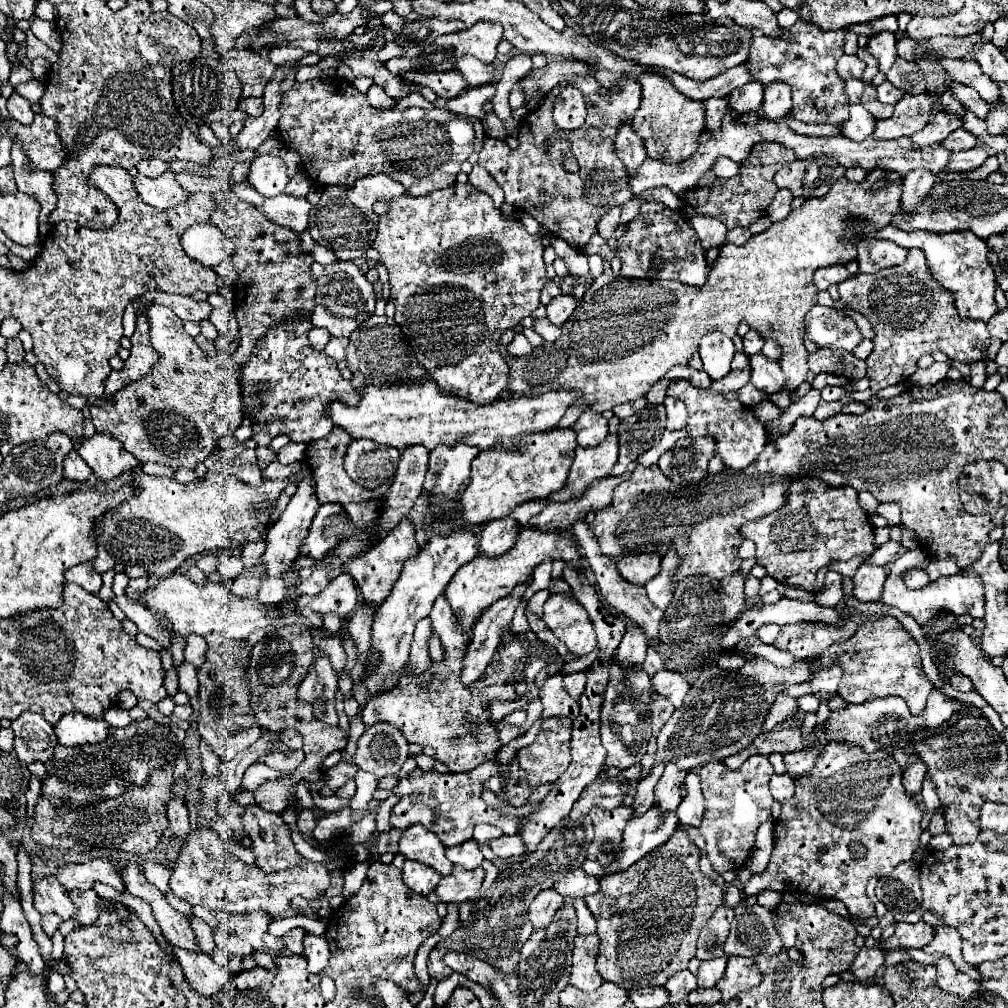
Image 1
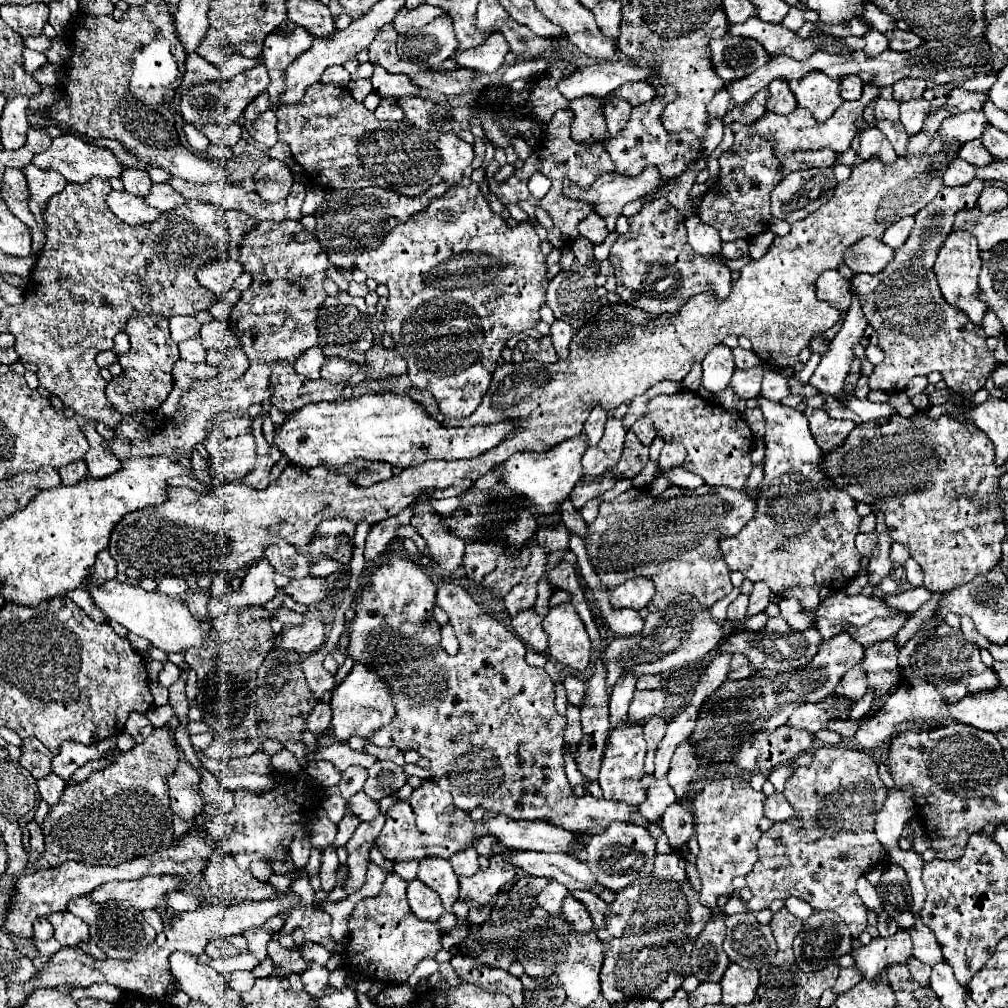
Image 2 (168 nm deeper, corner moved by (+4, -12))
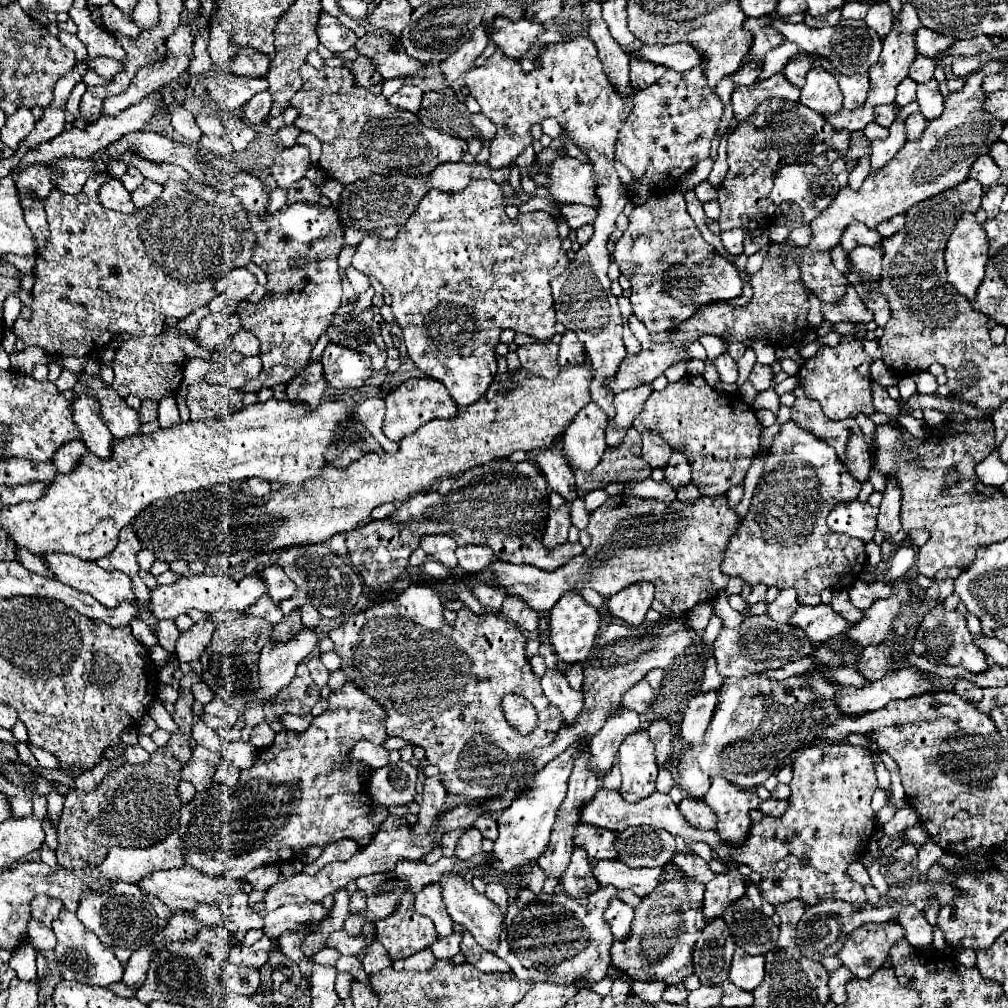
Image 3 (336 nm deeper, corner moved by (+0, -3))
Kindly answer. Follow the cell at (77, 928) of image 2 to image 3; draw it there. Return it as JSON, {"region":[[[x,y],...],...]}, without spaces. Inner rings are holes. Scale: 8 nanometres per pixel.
{"region":[[[62,909],[58,919],[52,923],[52,929],[58,937],[58,945],[56,945],[56,957],[60,957],[60,971],[64,979],[76,979],[76,981],[86,981],[86,983],[94,983],[94,985],[102,985],[108,987],[110,983],[122,981],[122,973],[124,967],[122,963],[116,959],[116,955],[112,953],[112,949],[108,949],[92,931],[88,931],[80,919],[76,917],[76,913]]]}

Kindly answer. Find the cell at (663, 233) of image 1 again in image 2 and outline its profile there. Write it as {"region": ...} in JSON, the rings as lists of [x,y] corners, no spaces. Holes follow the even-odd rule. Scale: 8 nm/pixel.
{"region":[[[666,198],[646,202],[640,212],[628,218],[630,230],[618,236],[610,250],[610,262],[618,280],[616,292],[624,304],[658,316],[676,314],[686,300],[700,292],[714,292],[718,298],[730,296],[732,272],[718,258],[698,256],[690,248],[684,218]]]}

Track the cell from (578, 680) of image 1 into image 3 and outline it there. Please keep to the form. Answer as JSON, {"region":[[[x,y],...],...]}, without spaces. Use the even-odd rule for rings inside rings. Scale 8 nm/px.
{"region":[[[578,663],[570,665],[570,667],[566,669],[564,675],[566,675],[570,687],[574,687],[574,689],[582,689],[582,667],[580,667]]]}

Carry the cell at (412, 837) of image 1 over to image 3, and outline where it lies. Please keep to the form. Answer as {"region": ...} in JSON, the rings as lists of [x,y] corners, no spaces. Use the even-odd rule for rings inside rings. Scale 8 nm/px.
{"region":[[[444,873],[440,877],[440,887],[442,887],[442,895],[444,895],[444,903],[448,907],[448,913],[452,917],[454,923],[462,925],[466,931],[470,931],[474,935],[474,939],[486,949],[486,951],[496,951],[498,947],[498,935],[502,929],[502,913],[498,909],[498,905],[494,905],[490,899],[486,899],[486,895],[480,895],[474,891],[472,883],[468,883],[462,875],[458,873]]]}

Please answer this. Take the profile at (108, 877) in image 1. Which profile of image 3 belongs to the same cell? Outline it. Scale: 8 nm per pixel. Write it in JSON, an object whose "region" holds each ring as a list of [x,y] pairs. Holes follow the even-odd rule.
{"region":[[[186,865],[186,867],[180,867],[180,869],[168,869],[168,871],[154,871],[150,875],[146,875],[144,879],[138,881],[138,887],[142,889],[142,893],[146,895],[154,895],[158,897],[164,905],[168,905],[172,911],[194,911],[196,903],[212,903],[212,905],[218,905],[220,897],[228,895],[228,893],[236,893],[238,889],[244,889],[246,893],[252,891],[252,887],[248,883],[238,883],[238,881],[232,881],[232,879],[226,879],[226,877],[208,877],[204,875],[202,871]]]}

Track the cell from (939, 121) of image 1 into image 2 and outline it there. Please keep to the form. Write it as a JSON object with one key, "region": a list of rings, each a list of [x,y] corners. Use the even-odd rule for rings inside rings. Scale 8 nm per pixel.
{"region":[[[968,110],[956,116],[950,116],[948,120],[944,120],[942,128],[940,128],[940,136],[944,140],[958,140],[960,144],[980,138],[986,124],[990,124],[986,120],[986,114],[982,110]]]}

